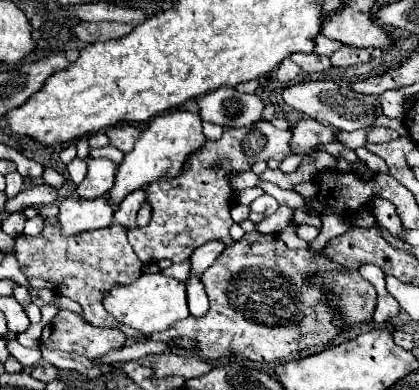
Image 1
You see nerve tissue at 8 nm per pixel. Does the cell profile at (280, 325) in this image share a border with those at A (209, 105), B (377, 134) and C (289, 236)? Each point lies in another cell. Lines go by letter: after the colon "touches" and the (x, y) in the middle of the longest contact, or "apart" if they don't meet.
A: apart
B: apart
C: touches (288, 246)

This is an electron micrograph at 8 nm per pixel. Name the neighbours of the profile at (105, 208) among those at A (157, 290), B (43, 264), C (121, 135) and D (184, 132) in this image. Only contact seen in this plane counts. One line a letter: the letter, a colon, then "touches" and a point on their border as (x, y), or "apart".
A: apart
B: touches (79, 233)
C: apart
D: touches (109, 201)

